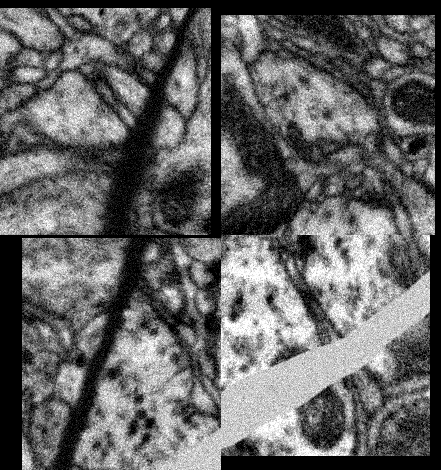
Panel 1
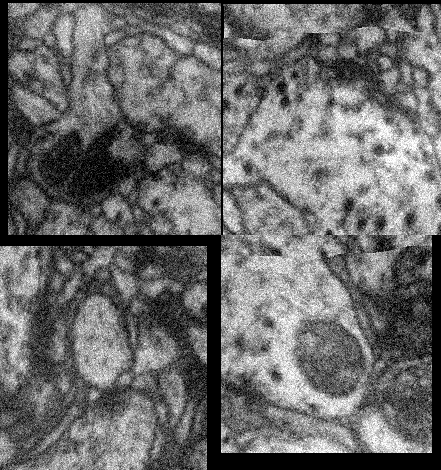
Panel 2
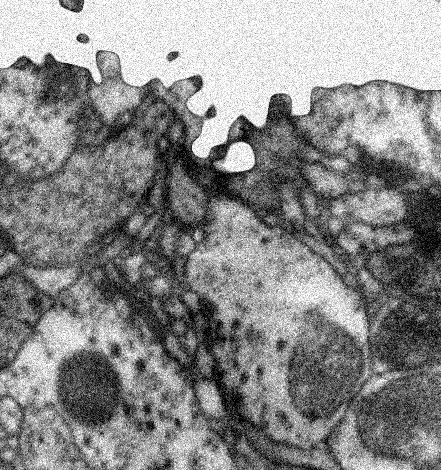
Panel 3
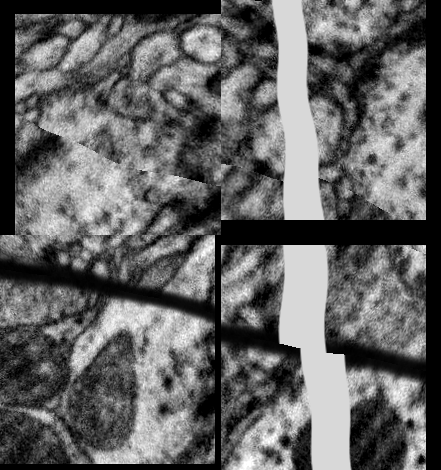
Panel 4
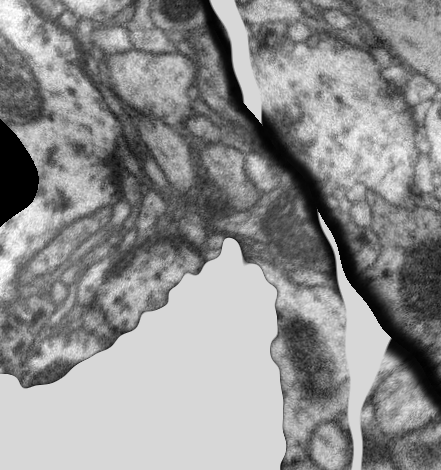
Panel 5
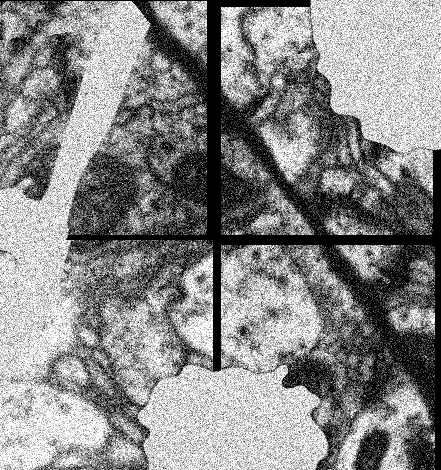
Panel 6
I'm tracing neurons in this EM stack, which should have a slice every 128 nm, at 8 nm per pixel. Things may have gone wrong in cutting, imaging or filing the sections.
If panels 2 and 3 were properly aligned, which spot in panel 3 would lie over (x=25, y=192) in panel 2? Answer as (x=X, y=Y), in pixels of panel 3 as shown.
(x=198, y=206)

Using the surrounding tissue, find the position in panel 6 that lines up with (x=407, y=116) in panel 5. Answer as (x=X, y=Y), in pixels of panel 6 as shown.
(x=34, y=26)

